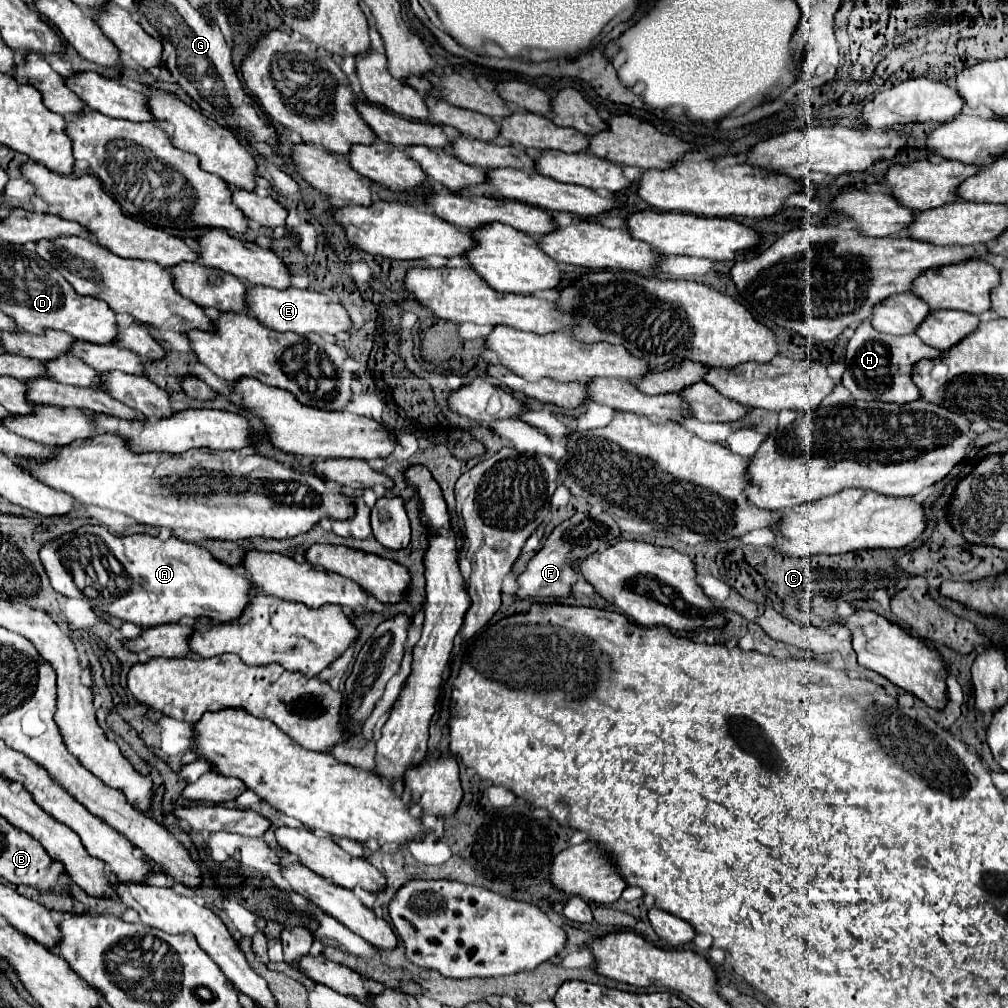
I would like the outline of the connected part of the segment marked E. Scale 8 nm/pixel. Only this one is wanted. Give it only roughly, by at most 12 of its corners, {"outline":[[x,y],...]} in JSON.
{"outline":[[249,286],[247,312],[277,332],[337,336],[349,312],[323,292]]}

